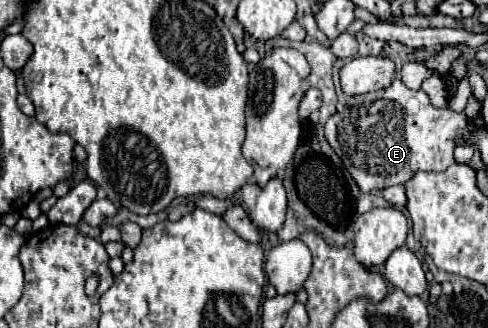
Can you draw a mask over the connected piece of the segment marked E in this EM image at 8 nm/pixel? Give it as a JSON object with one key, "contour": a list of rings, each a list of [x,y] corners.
{"contour":[[[398,78],[386,90],[376,90],[348,98],[344,110],[340,114],[330,116],[328,122],[324,124],[328,144],[342,158],[346,170],[352,174],[352,178],[356,180],[358,188],[364,194],[370,194],[374,190],[384,190],[386,186],[406,184],[414,174],[422,170],[434,170],[434,172],[446,170],[448,166],[454,164],[456,138],[466,128],[468,128],[466,114],[434,108],[422,90],[410,90]]]}

